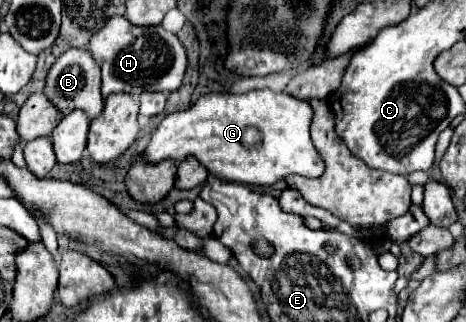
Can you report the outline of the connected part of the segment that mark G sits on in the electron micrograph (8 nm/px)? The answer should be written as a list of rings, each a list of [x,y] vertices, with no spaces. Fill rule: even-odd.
[[[210,92],[190,108],[168,114],[152,132],[142,160],[158,164],[162,160],[182,162],[192,156],[220,180],[254,186],[270,186],[290,174],[316,178],[322,174],[324,162],[310,140],[310,120],[310,104],[284,92]]]

